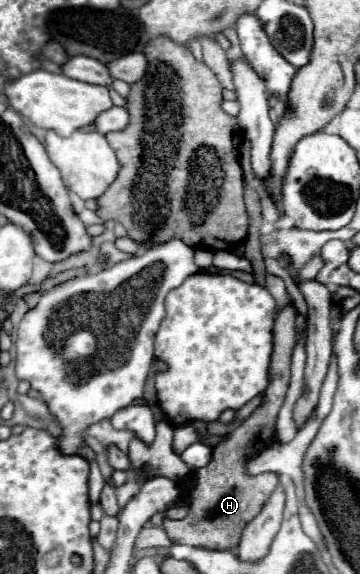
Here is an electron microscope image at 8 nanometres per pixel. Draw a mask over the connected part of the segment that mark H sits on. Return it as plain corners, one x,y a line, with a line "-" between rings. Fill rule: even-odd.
259,414
247,418
237,430
223,436
221,442
213,448
211,462
205,468
199,468
191,476
193,488
189,496
189,512
183,520
171,520
163,516
163,528
171,542
199,546
209,550
233,550
239,544
243,528
259,514
267,498
277,486
275,472
263,472
259,476
249,476
245,470
247,454
243,444
269,444
273,440
271,424
261,420

